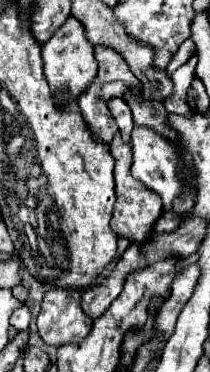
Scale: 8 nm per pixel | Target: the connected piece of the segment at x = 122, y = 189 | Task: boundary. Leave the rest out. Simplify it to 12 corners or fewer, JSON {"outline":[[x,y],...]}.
{"outline":[[120,134],[114,156],[114,232],[144,242],[162,198],[132,174],[132,146]]}

